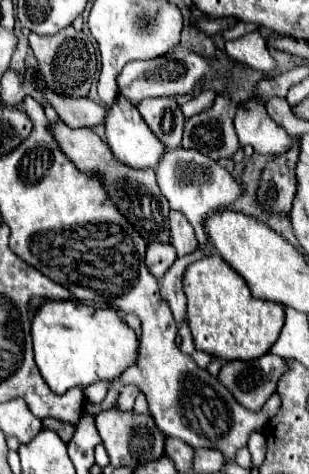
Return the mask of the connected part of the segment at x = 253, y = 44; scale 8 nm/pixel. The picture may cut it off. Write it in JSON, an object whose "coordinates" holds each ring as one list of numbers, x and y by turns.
{"coordinates":[[257,31,244,34,244,36,236,38,236,40,226,42,226,52,234,60,238,60,242,64,248,64,254,70,268,72,268,70,274,68,274,58,268,52,266,40]]}

